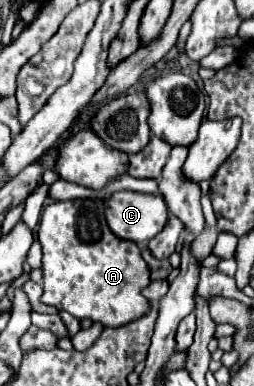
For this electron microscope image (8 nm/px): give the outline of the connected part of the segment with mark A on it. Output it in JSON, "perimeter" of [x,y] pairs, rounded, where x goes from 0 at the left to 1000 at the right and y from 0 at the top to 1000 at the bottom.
{"perimeter":[[[382,516],[185,531],[146,588],[146,619],[169,645],[169,785],[272,806],[303,826],[398,832],[421,847],[500,842],[594,795],[555,764],[594,733],[579,681],[531,630],[445,609]]]}

